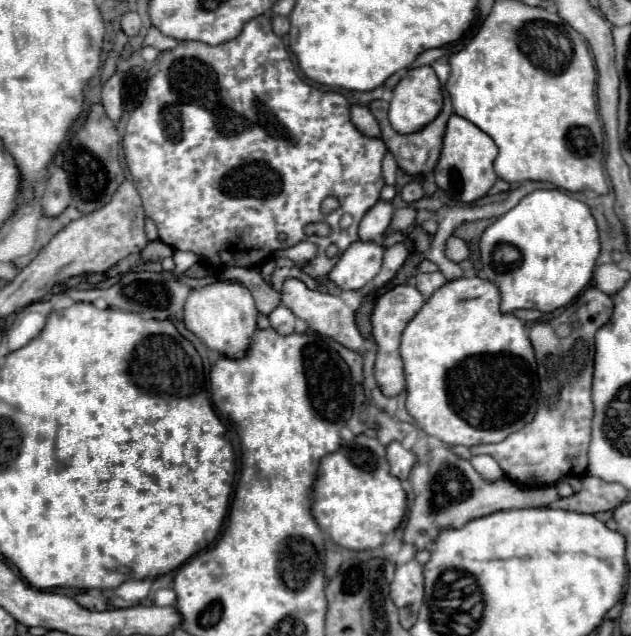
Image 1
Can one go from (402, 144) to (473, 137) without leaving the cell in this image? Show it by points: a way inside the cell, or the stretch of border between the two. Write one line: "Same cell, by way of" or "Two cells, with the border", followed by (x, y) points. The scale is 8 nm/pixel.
Two cells, with the border (431, 177), (438, 166), (444, 131), (446, 130), (448, 119), (453, 115), (453, 112)

